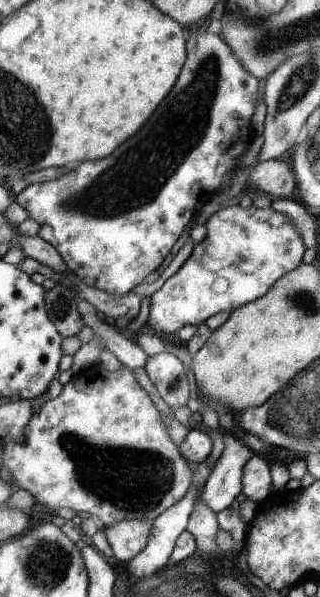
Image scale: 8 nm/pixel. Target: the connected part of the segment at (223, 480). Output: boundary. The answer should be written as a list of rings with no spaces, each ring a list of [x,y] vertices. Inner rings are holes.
[[[228,432],[223,433],[223,442],[223,452],[200,494],[207,508],[216,513],[228,508],[243,491],[243,469],[255,455],[243,439]]]

